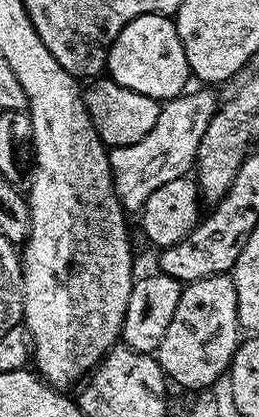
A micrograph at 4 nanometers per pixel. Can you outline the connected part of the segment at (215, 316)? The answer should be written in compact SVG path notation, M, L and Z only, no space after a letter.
M213 273L198 281L189 281L181 290L179 305L162 341L155 350L157 362L170 382L185 389L205 389L226 376L239 344L237 296L232 276Z

